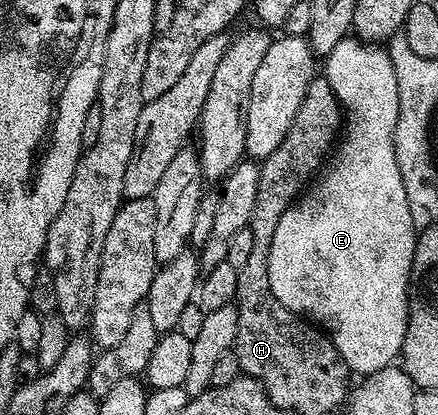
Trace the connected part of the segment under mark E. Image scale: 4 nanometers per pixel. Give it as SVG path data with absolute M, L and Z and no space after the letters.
M349 37L338 41L338 45L334 45L334 49L323 60L322 75L323 78L330 81L330 89L334 89L340 102L342 134L339 136L330 158L323 164L322 170L319 172L320 180L318 180L318 175L315 182L282 213L282 217L278 221L278 229L274 229L274 237L268 254L268 276L274 297L278 297L282 301L282 305L286 305L286 309L290 309L294 314L323 329L332 344L338 349L349 372L356 374L357 371L357 376L363 377L372 375L384 367L393 366L397 362L398 356L404 349L406 325L408 324L408 279L412 276L418 229L410 217L410 205L406 201L406 189L402 185L402 173L398 169L394 149L394 133L398 125L398 77L394 73L391 54L383 46L359 37Z

